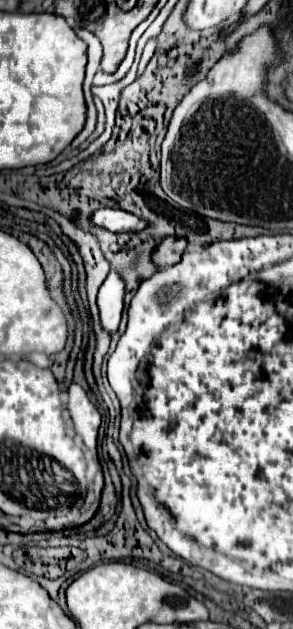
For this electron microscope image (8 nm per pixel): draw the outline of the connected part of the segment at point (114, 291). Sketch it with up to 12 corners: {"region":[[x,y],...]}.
{"region":[[117,269],[103,281],[97,305],[105,331],[115,333],[123,313],[125,281]]}

